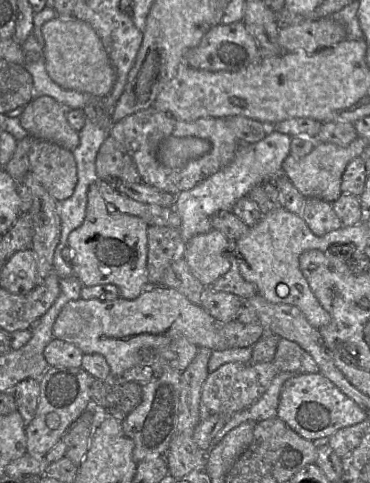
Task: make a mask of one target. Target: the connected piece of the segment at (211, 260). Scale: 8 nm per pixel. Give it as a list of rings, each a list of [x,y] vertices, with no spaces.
[[[216,229],[196,235],[185,243],[184,259],[192,274],[208,290],[231,267],[227,253],[229,244],[229,239]]]

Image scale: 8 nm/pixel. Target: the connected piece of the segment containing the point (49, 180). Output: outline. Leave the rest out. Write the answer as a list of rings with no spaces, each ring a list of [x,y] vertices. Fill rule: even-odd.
[[[31,137],[29,161],[35,178],[56,201],[72,195],[77,184],[77,165],[72,151]]]

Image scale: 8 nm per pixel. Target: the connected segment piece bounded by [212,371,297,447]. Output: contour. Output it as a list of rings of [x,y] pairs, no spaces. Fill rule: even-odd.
[[[279,371],[264,394],[254,404],[231,416],[225,426],[214,437],[212,447],[218,444],[231,430],[243,422],[251,420],[258,423],[277,417],[282,387],[289,378],[296,374]]]

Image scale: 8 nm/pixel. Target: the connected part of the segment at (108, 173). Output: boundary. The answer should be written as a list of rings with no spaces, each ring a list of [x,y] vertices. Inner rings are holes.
[[[111,136],[101,145],[95,161],[98,179],[119,179],[128,183],[140,183],[141,177],[128,152]]]

